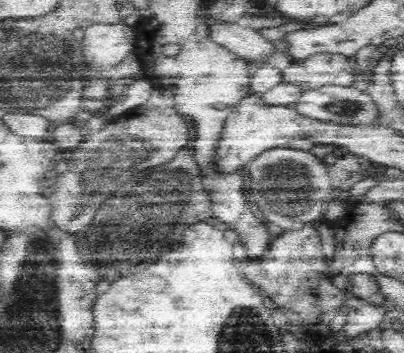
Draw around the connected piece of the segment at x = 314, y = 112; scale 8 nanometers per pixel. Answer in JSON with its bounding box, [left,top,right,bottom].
[292,86,377,125]

